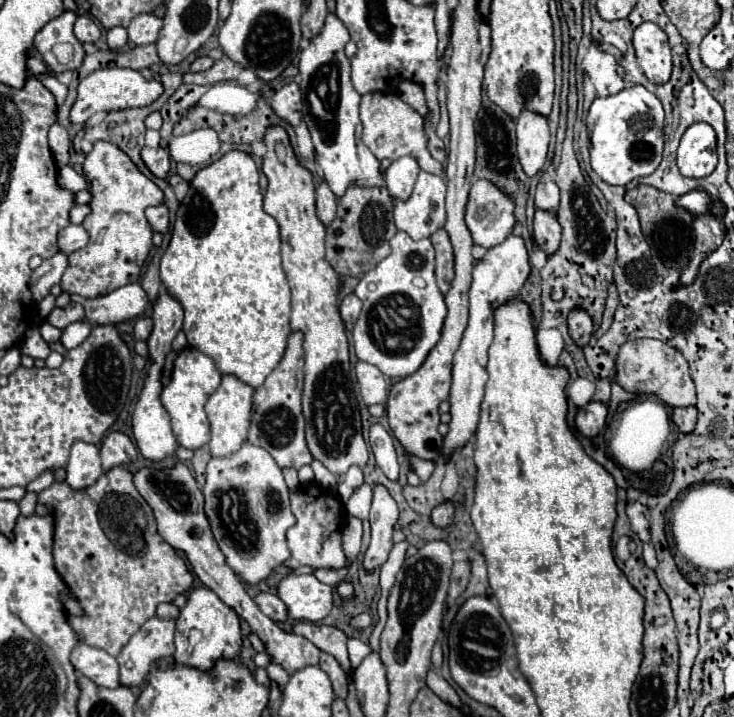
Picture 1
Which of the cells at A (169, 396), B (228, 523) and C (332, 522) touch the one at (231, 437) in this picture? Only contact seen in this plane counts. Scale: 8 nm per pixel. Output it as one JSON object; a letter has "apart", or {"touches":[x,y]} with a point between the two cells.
{"A":{"touches":[206,413]},"B":{"touches":[227,454]},"C":"apart"}

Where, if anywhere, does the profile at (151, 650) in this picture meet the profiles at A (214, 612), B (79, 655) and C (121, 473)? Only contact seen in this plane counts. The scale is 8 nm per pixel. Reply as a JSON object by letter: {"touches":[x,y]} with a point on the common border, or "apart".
{"A":{"touches":[173,639]},"B":{"touches":[118,671]},"C":{"touches":[126,644]}}

